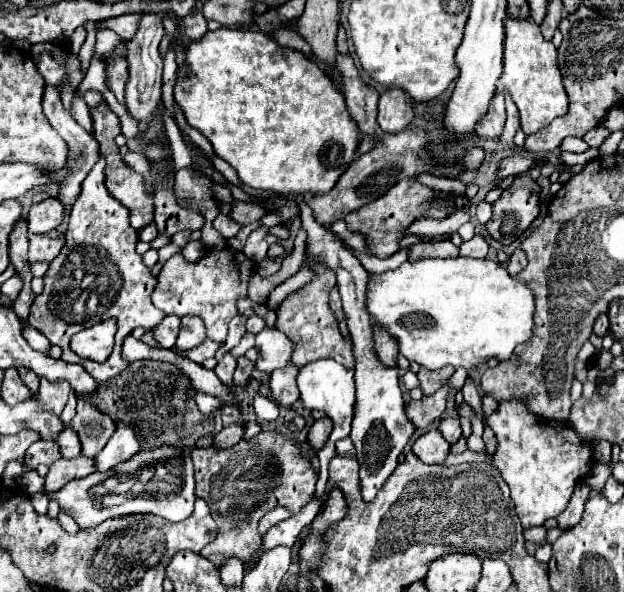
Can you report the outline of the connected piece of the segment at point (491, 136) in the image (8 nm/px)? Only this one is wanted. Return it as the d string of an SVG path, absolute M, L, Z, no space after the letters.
M497 88L495 96L491 98L489 110L487 114L477 122L475 132L479 138L483 140L497 140L503 132L503 124L505 124L505 104L503 104L503 94Z

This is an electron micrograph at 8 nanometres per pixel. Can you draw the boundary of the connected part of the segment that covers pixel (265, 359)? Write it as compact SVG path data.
M265 328L263 332L259 332L255 336L255 348L259 352L255 370L259 372L273 372L287 366L293 352L293 344L289 344L289 338L285 338L275 328Z

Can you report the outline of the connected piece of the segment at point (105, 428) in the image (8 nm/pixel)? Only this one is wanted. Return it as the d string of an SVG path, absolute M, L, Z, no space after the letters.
M89 402L77 404L77 414L69 422L69 426L77 432L85 456L99 454L99 450L105 448L107 440L115 430L115 422L97 406L89 406Z

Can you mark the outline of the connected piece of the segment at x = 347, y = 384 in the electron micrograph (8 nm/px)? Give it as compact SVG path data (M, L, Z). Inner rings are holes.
M317 360L317 362L311 362L309 366L299 370L297 386L299 386L299 392L301 392L303 406L307 410L321 410L321 412L325 412L333 420L333 432L331 432L331 436L329 436L325 446L317 453L320 462L320 473L316 483L315 496L322 499L328 481L329 463L337 455L335 442L341 440L341 438L347 438L349 430L351 430L353 404L355 404L353 370L341 366L339 362L333 362L333 360Z

